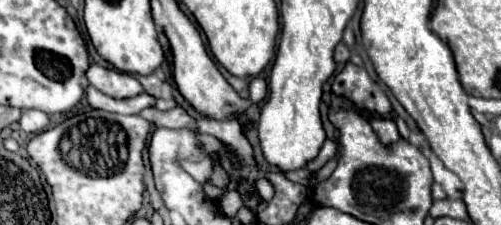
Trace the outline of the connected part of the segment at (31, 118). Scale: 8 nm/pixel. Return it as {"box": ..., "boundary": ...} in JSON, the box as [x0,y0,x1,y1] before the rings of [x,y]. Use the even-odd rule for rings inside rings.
{"box":[19,109,49,133],"boundary":[[[37,109],[23,111],[23,115],[19,119],[19,125],[25,133],[41,133],[41,131],[45,131],[47,123],[49,123],[47,115],[43,111],[37,111]]]}

